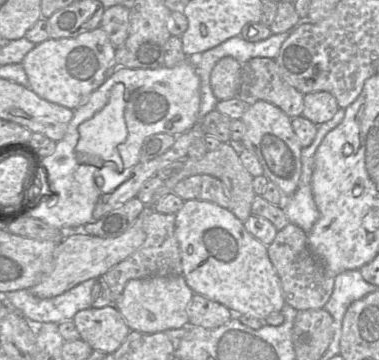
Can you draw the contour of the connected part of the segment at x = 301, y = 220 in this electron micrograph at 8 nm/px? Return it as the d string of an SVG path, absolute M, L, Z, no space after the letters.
M339 108L331 120L318 125L313 142L301 151L302 172L298 187L294 194L285 197L283 202L283 210L289 222L299 226L307 234L319 218L311 186L315 152L326 134L338 126L344 116L345 109Z

